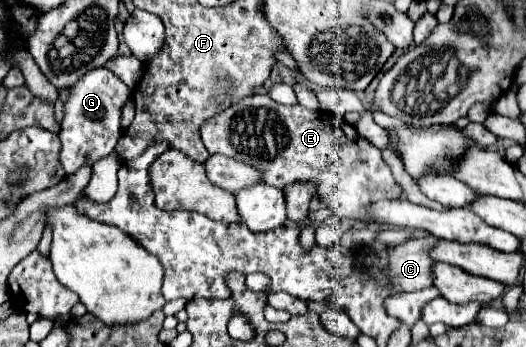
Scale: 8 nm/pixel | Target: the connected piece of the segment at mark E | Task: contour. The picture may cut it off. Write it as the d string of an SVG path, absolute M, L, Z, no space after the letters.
M250 96L208 120L200 134L210 154L224 154L260 168L264 182L270 186L284 188L300 180L316 182L316 194L324 198L326 206L332 206L340 218L366 214L372 206L370 194L374 188L392 194L388 200L400 198L400 186L394 182L380 150L362 138L348 122L340 120L340 126L336 126L328 112L308 110L300 104L282 106L270 96Z

